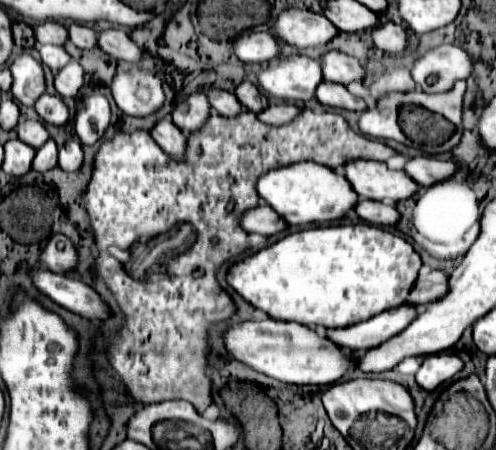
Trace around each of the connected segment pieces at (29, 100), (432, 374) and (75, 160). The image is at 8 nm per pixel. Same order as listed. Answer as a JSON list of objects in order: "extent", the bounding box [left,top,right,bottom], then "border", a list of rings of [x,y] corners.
[{"extent":[10,53,46,107],"border":[[[24,53],[14,59],[10,71],[14,79],[10,93],[16,97],[16,101],[20,101],[26,107],[34,105],[36,99],[46,91],[42,65],[34,57]]]},{"extent":[416,351,462,391],"border":[[[450,351],[428,355],[416,373],[416,383],[426,391],[434,391],[442,383],[448,383],[462,369],[462,365],[460,357]]]},{"extent":[58,139,82,171],"border":[[[68,139],[66,145],[60,149],[58,165],[64,171],[76,171],[82,165],[82,145],[76,139]]]}]

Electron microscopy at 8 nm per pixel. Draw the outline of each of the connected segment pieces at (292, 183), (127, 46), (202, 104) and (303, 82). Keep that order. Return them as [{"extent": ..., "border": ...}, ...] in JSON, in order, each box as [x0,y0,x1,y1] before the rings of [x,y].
[{"extent":[256,161,358,225],"border":[[[298,161],[294,165],[284,165],[262,173],[256,181],[256,191],[288,225],[310,225],[340,219],[358,201],[358,195],[350,189],[344,175],[338,175],[330,167],[314,161]]]},{"extent":[98,29,142,63],"border":[[[104,29],[98,35],[98,47],[116,59],[124,59],[132,63],[140,61],[142,57],[142,49],[136,47],[136,43],[128,37],[124,29]]]},{"extent":[172,93,210,133],"border":[[[192,93],[172,109],[172,121],[184,133],[200,129],[208,115],[210,115],[210,103],[204,93]]]},{"extent":[258,55,322,99],"border":[[[306,55],[282,57],[258,71],[260,89],[276,99],[314,99],[318,81],[322,81],[320,63]]]}]

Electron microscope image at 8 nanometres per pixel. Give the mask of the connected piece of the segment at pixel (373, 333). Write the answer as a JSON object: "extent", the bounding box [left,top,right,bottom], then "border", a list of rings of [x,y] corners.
{"extent":[322,305,416,351],"border":[[[400,305],[390,311],[382,311],[366,321],[360,321],[342,329],[322,329],[322,335],[338,347],[346,347],[350,351],[366,351],[382,341],[394,337],[394,333],[406,329],[410,321],[416,317],[416,309],[412,305]]]}

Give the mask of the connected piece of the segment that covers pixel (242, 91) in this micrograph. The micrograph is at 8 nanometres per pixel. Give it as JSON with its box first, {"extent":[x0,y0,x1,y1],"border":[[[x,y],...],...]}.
{"extent":[234,81,268,113],"border":[[[242,81],[242,83],[234,89],[234,95],[238,97],[238,101],[240,101],[246,109],[250,109],[250,111],[254,111],[254,113],[266,109],[266,105],[268,105],[266,95],[262,95],[260,89],[258,89],[256,85],[248,83],[248,81]]]}

